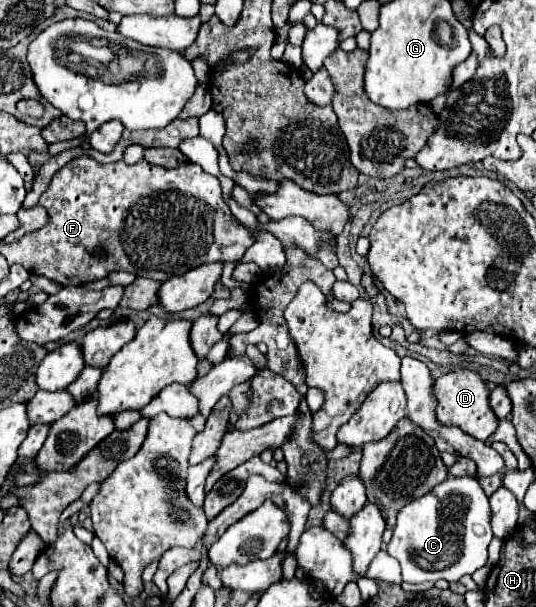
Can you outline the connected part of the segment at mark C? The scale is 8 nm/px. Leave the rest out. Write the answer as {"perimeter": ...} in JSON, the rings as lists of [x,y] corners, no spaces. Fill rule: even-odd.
{"perimeter":[[[449,477],[445,483],[439,483],[427,495],[415,499],[415,503],[407,503],[407,507],[399,511],[387,553],[401,563],[403,581],[407,583],[437,579],[453,583],[463,575],[473,575],[487,563],[491,539],[491,507],[477,479]]]}

